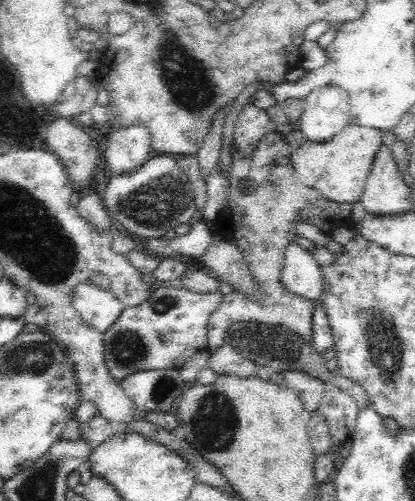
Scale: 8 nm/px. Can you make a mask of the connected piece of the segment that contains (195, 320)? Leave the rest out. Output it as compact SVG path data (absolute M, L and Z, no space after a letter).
M157 284L155 290L149 294L149 298L145 298L137 306L125 306L121 314L117 316L117 320L102 333L104 361L109 375L120 382L125 375L141 370L174 369L179 371L189 359L205 350L209 316L217 310L224 296L218 290L199 294L175 284L169 286Z

